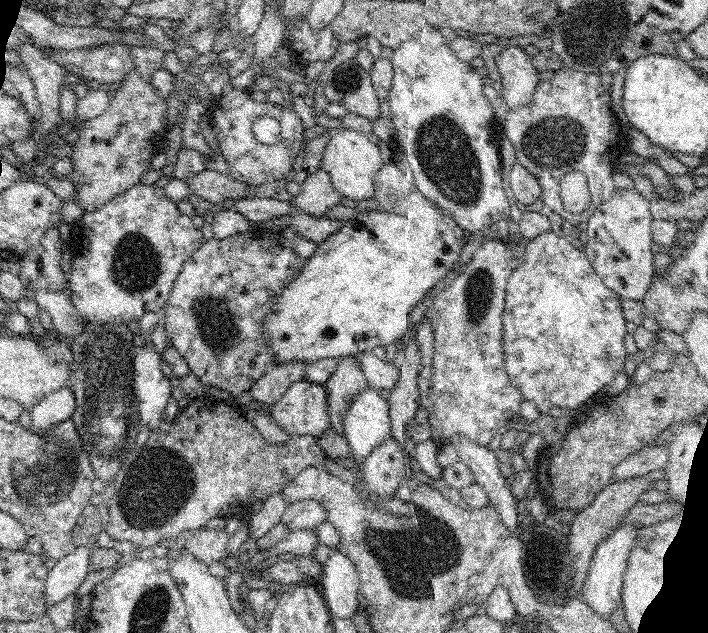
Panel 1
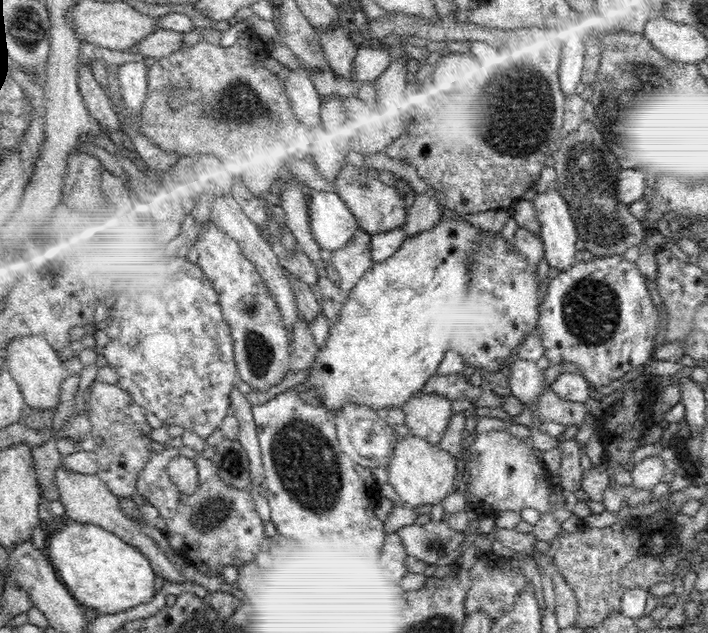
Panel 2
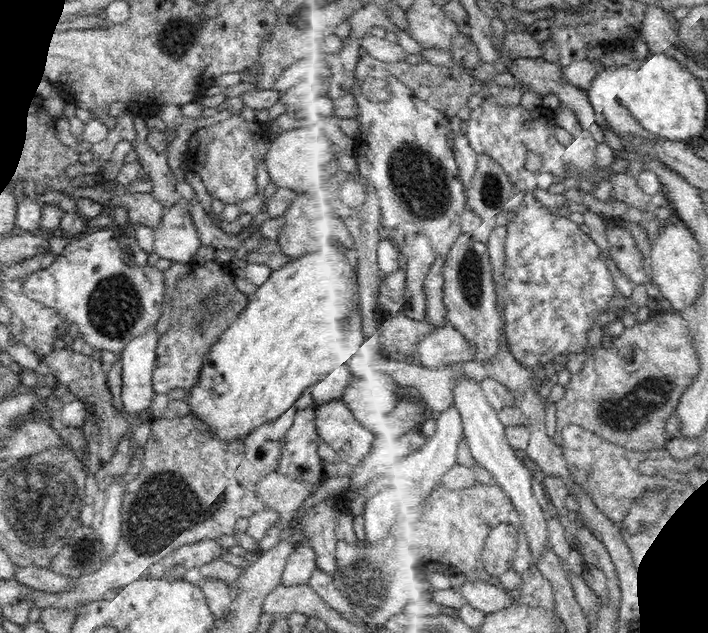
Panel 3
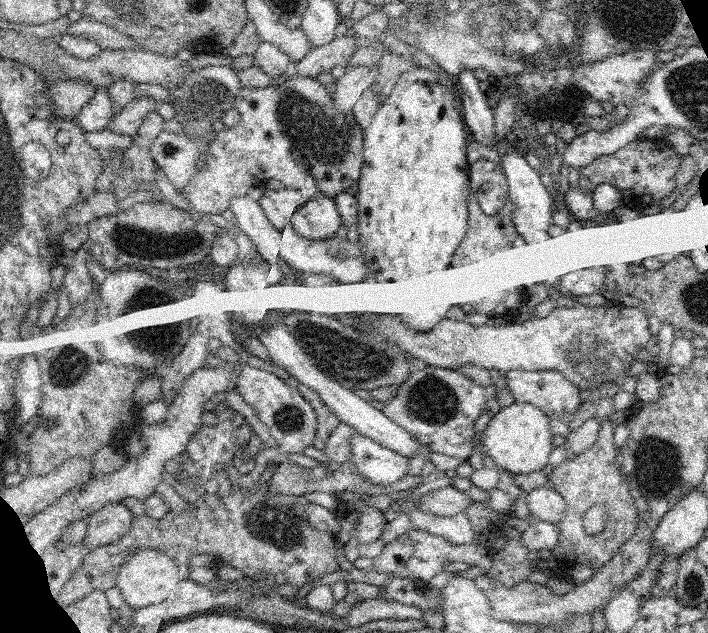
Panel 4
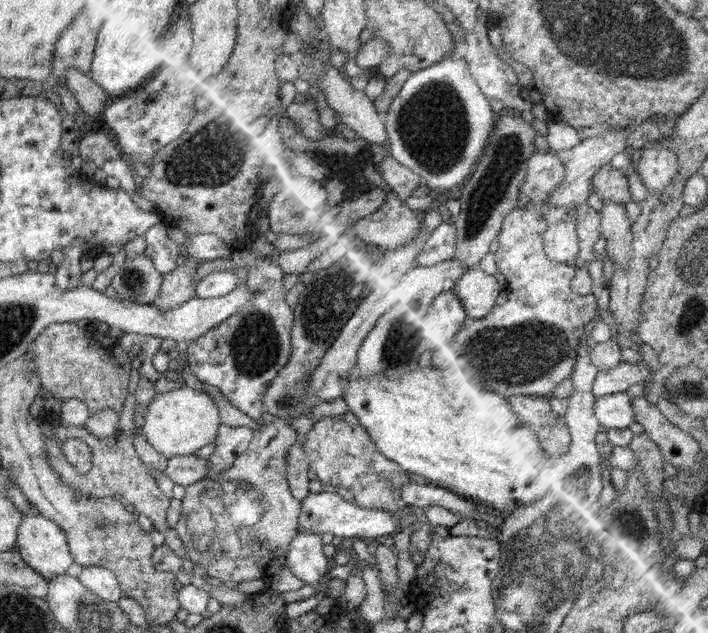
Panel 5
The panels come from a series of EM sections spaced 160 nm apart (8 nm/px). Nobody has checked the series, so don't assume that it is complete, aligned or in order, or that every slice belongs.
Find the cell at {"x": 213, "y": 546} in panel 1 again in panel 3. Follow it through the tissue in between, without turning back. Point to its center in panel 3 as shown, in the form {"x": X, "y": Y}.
{"x": 200, "y": 554}

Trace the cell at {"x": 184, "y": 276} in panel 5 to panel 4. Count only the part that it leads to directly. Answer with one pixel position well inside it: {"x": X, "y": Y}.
{"x": 446, "y": 501}

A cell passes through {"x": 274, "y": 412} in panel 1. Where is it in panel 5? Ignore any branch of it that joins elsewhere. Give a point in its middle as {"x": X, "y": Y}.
{"x": 479, "y": 291}

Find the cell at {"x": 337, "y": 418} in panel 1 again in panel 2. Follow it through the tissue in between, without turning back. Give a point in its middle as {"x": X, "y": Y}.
{"x": 350, "y": 261}

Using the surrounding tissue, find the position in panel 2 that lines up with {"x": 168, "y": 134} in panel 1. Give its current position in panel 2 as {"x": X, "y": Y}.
{"x": 588, "y": 452}

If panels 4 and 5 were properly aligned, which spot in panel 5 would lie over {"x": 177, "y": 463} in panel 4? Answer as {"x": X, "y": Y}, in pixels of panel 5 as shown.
{"x": 307, "y": 98}

